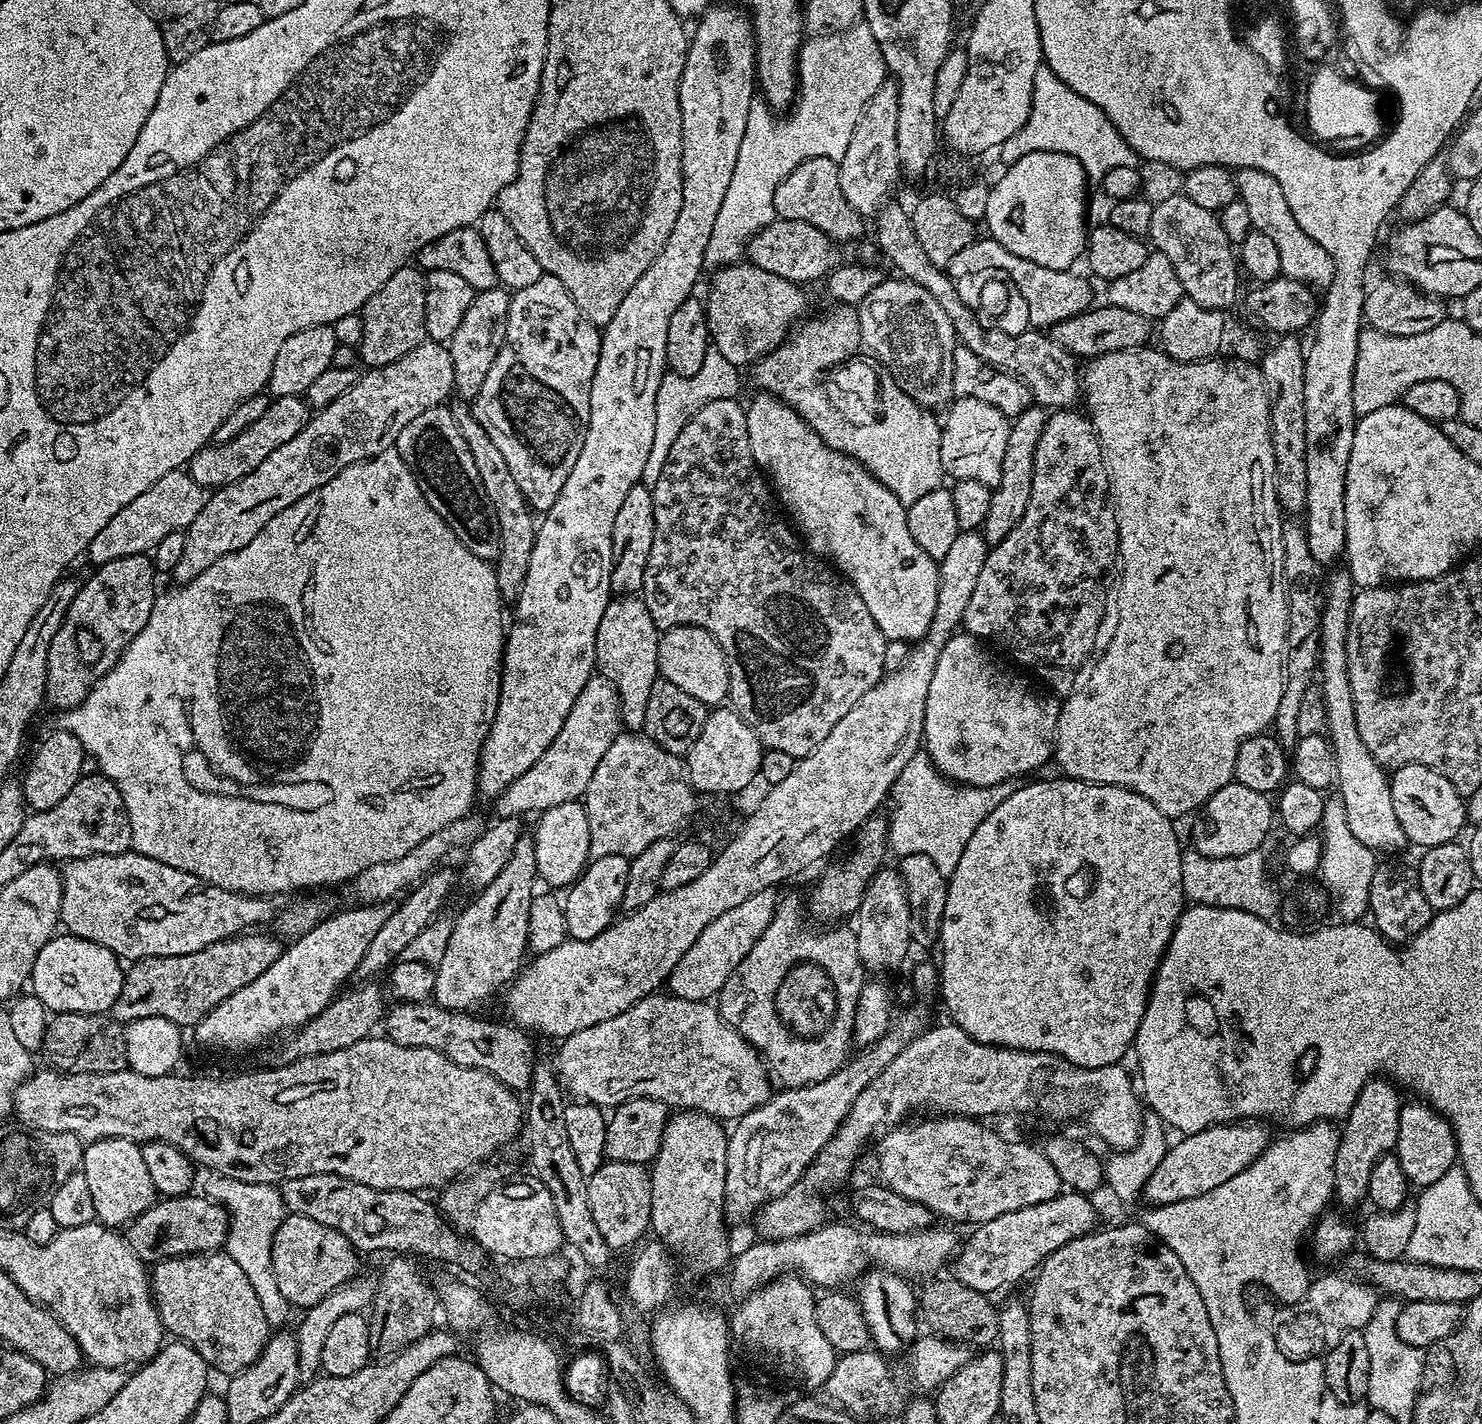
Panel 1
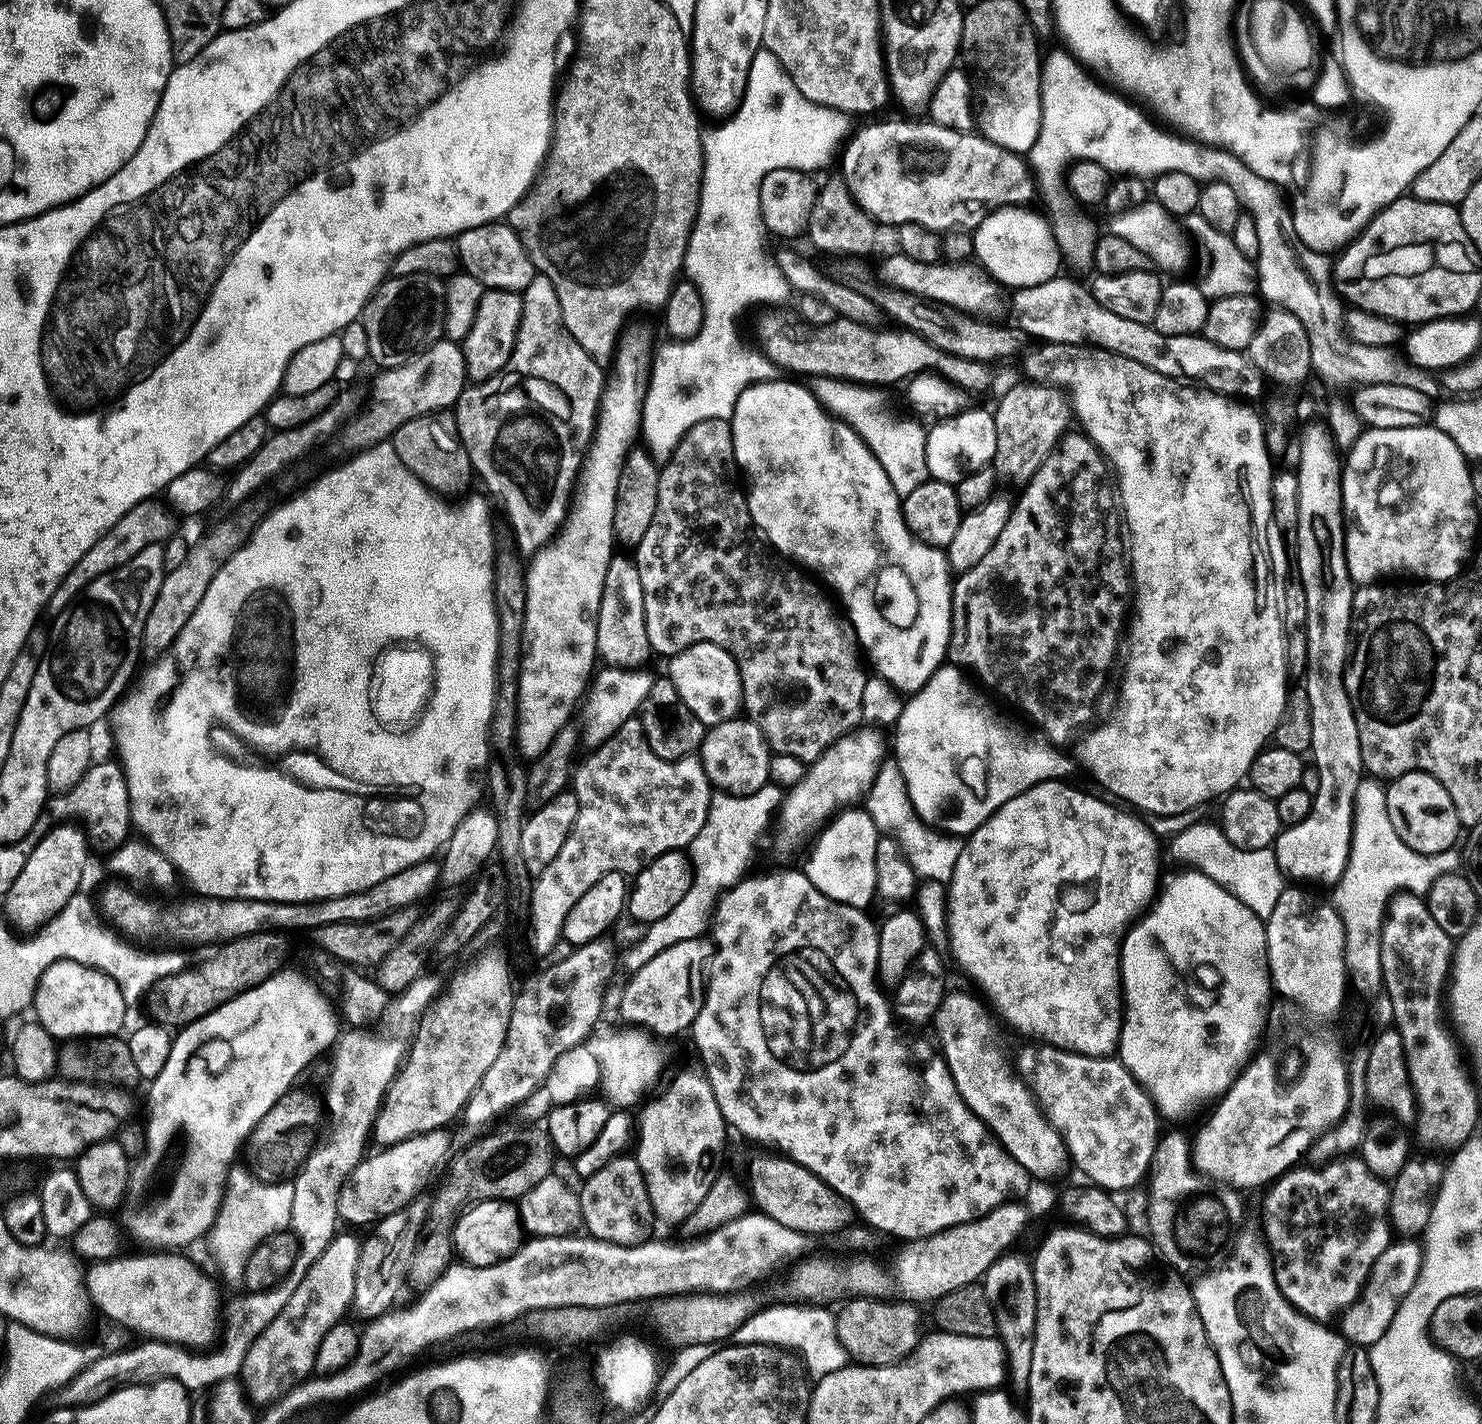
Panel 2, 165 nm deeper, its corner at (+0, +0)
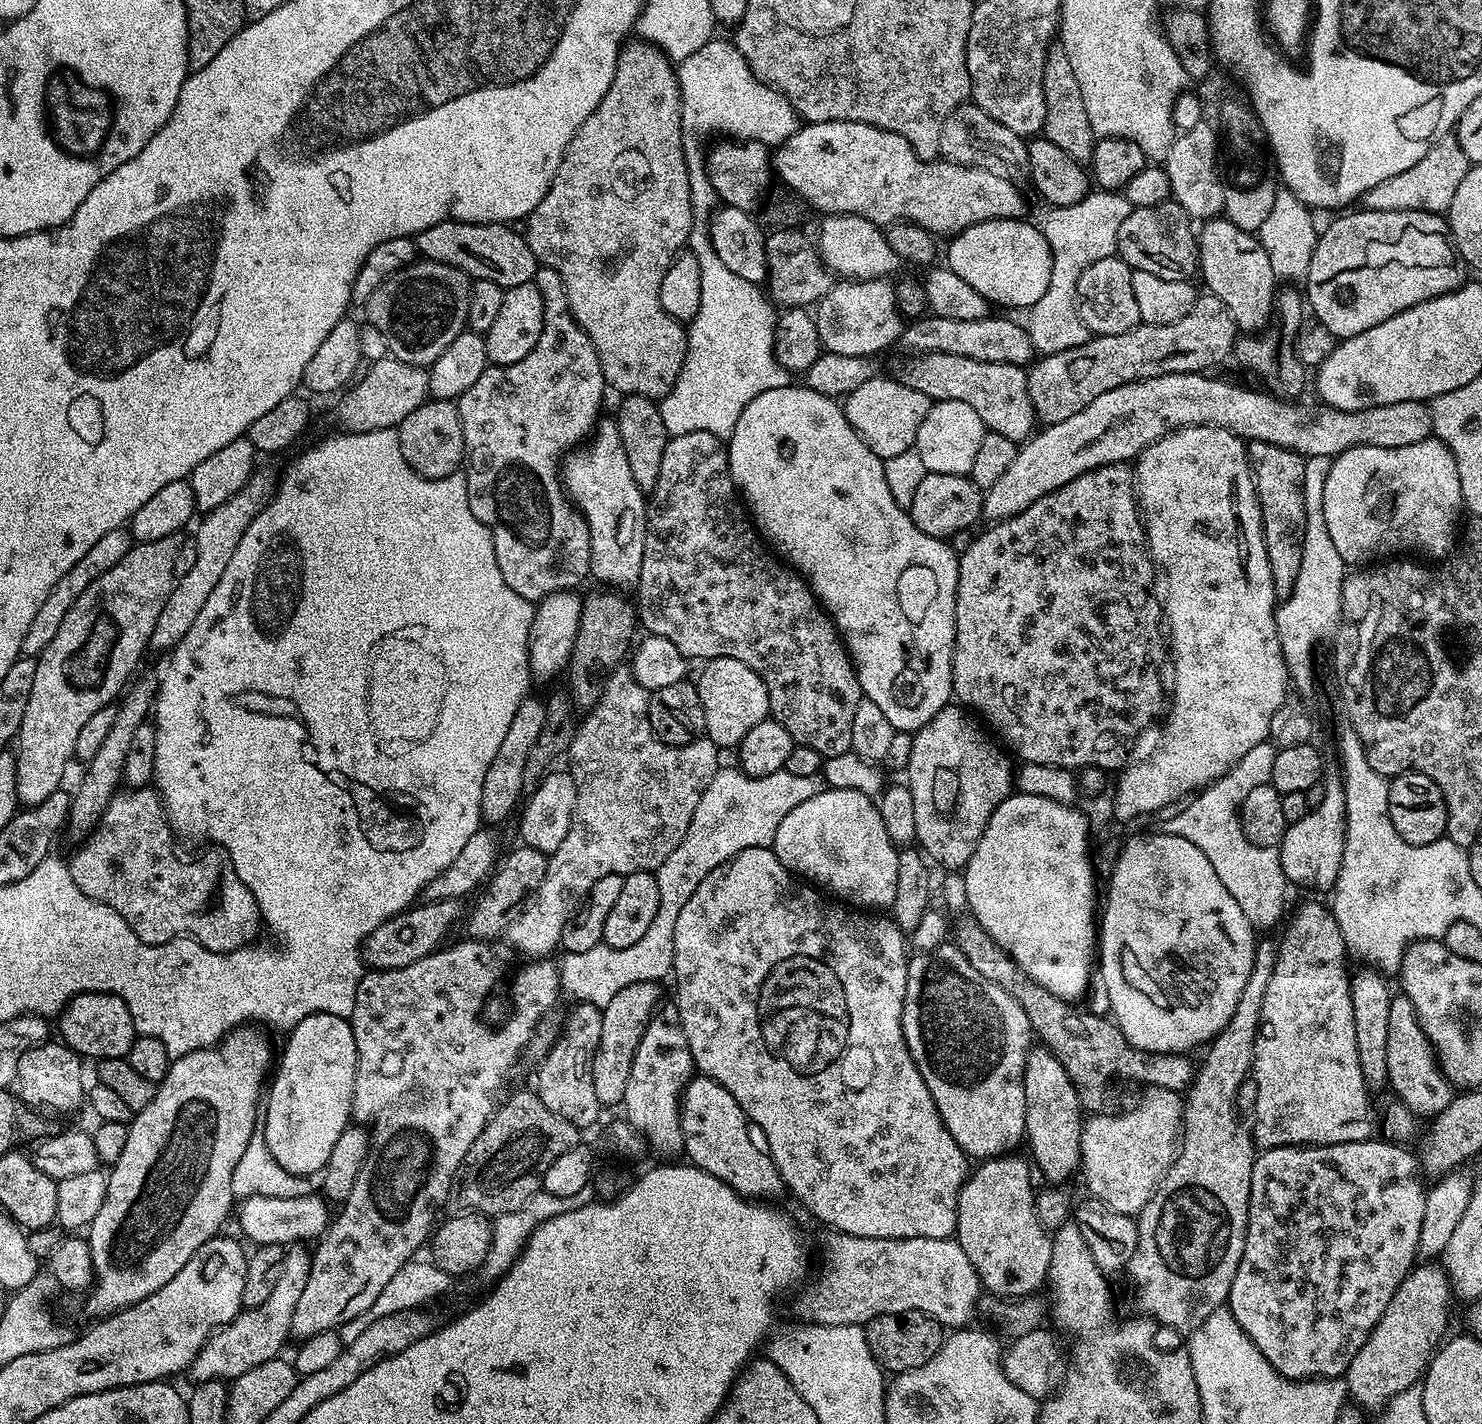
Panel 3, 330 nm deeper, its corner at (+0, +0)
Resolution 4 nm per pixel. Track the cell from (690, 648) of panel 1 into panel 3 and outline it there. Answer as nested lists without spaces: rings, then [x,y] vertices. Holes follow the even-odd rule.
[[[720,656],[716,660],[707,661],[700,672],[700,680],[695,681],[698,698],[704,711],[704,731],[707,739],[713,740],[717,748],[735,749],[758,726],[758,722],[769,719],[768,695],[766,686],[750,666],[738,662],[734,658]]]

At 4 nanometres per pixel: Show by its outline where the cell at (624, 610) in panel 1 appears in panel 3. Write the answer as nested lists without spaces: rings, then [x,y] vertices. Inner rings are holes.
[[[601,419],[591,439],[563,457],[562,487],[579,515],[588,523],[592,551],[591,579],[601,580],[604,583],[601,585],[612,590],[635,589],[642,574],[650,504],[645,492],[630,474],[630,462],[626,459],[615,419]]]

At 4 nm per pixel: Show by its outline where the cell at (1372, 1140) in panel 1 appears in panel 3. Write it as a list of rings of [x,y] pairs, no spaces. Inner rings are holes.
[[[1403,994],[1393,995],[1390,1002],[1390,1031],[1386,1045],[1387,1087],[1399,1103],[1404,1104],[1417,1118],[1435,1118],[1446,1106],[1450,1106],[1454,1095],[1454,1085],[1444,1076],[1440,1063],[1436,1061],[1436,1052],[1426,1038],[1422,1026],[1416,1017],[1410,998]]]

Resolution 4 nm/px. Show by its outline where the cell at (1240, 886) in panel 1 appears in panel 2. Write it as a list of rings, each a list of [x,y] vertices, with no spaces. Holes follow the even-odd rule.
[[[1219,823],[1192,824],[1184,828],[1172,840],[1172,856],[1181,860],[1184,866],[1191,866],[1195,871],[1210,877],[1218,886],[1222,886],[1238,902],[1250,906],[1258,918],[1267,922],[1270,914],[1274,914],[1274,906],[1278,906],[1278,898],[1282,898],[1286,887],[1286,875],[1278,866],[1272,848],[1246,850],[1234,846],[1230,838],[1221,830]]]

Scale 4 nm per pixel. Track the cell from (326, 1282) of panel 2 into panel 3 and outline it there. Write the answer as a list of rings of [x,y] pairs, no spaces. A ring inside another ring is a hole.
[[[464,938],[461,944],[449,943],[439,950],[431,952],[426,958],[418,958],[418,962],[410,962],[410,966],[402,966],[398,970],[368,970],[360,979],[360,985],[354,998],[354,1010],[350,1017],[354,1046],[356,1047],[356,1073],[354,1074],[354,1098],[352,1099],[352,1120],[360,1126],[370,1126],[370,1147],[368,1157],[358,1170],[358,1178],[354,1182],[354,1190],[350,1190],[350,1198],[343,1201],[340,1217],[331,1221],[330,1227],[312,1252],[310,1278],[306,1278],[306,1287],[302,1290],[302,1298],[298,1298],[298,1306],[294,1310],[292,1336],[306,1341],[314,1334],[335,1332],[346,1322],[358,1318],[368,1312],[370,1306],[382,1294],[382,1289],[402,1266],[413,1259],[412,1256],[420,1247],[429,1243],[437,1223],[436,1211],[443,1209],[448,1201],[448,1191],[456,1171],[464,1164],[470,1146],[474,1146],[474,1138],[482,1134],[488,1124],[488,1118],[496,1111],[505,1095],[504,1087],[508,1084],[508,1075],[516,1064],[523,1048],[531,1045],[536,1029],[549,1015],[548,1012],[562,996],[560,987],[560,970],[557,961],[552,958],[528,958],[524,964],[512,961],[513,953],[507,948],[499,948],[499,943],[485,942],[479,938]]]

